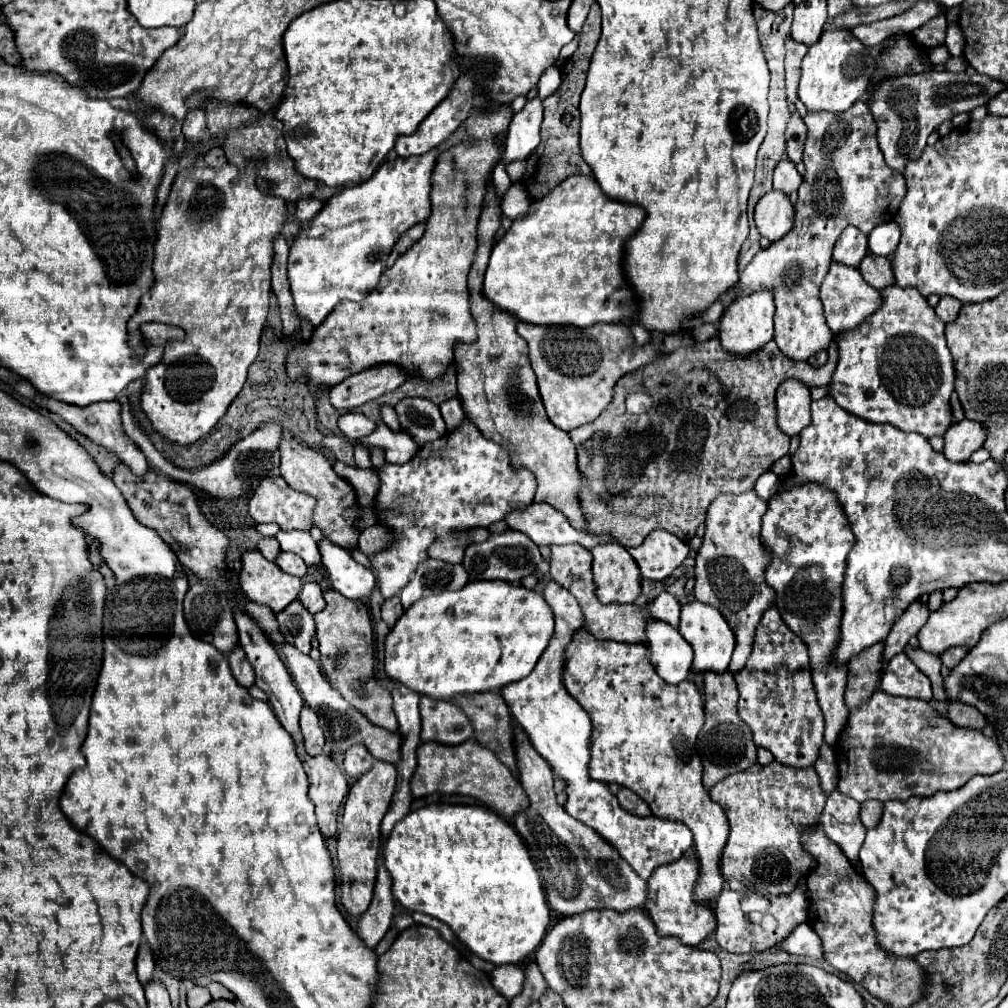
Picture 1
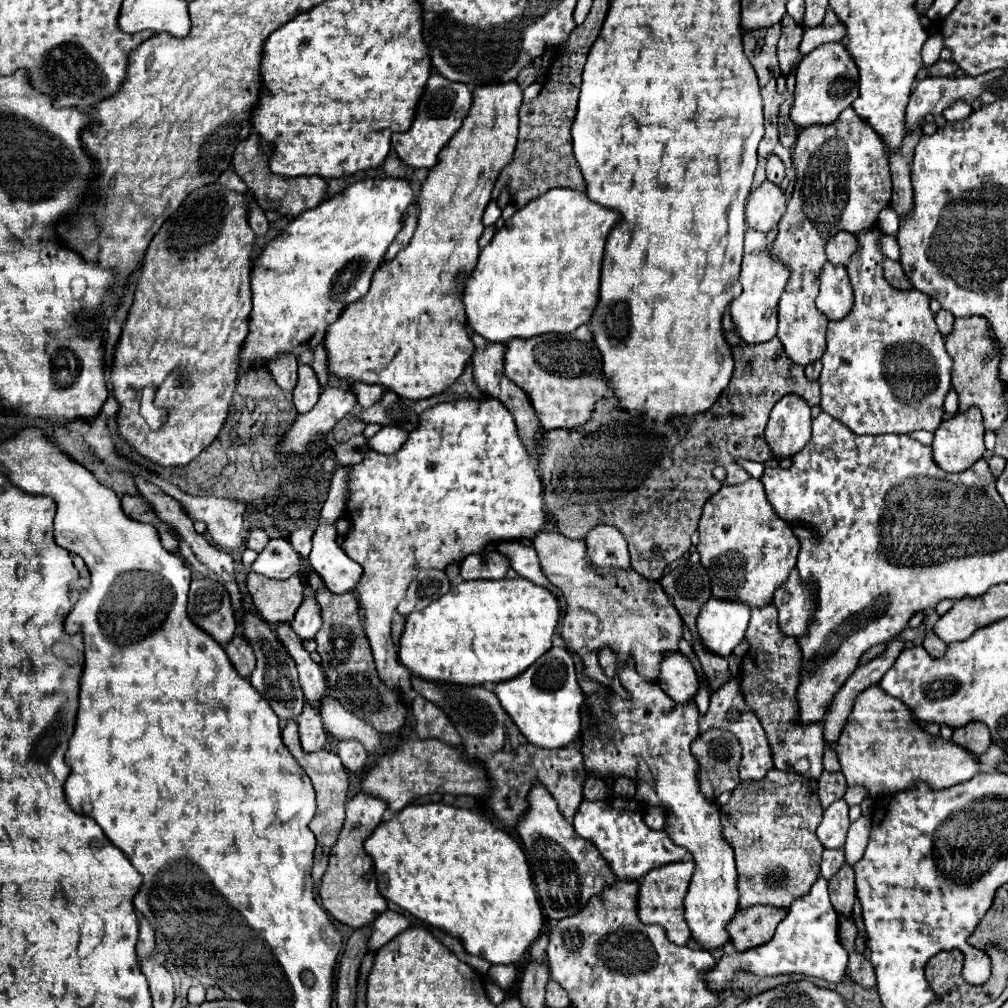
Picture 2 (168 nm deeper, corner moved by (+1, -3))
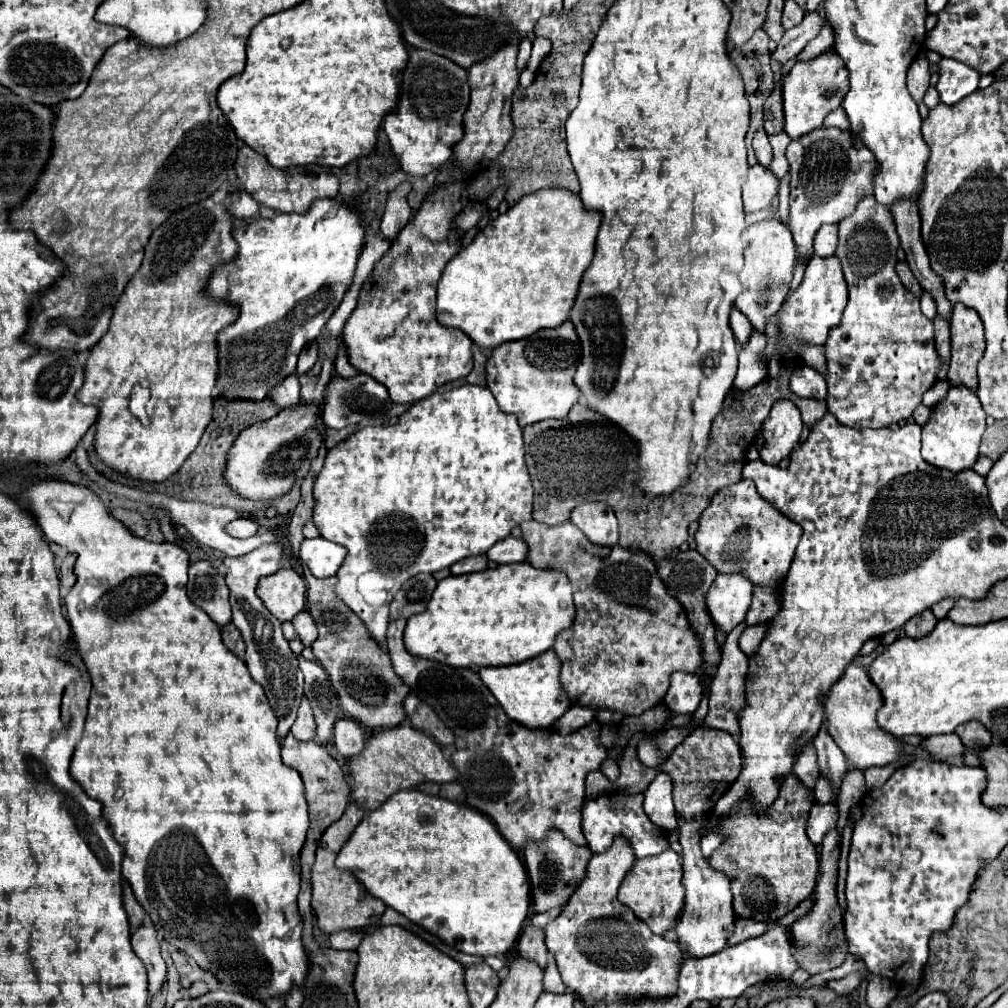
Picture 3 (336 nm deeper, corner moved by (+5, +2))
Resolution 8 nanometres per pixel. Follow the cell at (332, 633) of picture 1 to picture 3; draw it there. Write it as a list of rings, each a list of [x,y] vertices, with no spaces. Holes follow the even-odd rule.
[[[303,567],[303,577],[307,581],[307,611],[311,613],[311,617],[315,619],[317,623],[317,629],[319,629],[319,637],[317,641],[311,645],[313,649],[313,655],[315,659],[323,665],[323,669],[327,671],[329,679],[331,679],[331,685],[333,689],[337,691],[339,695],[339,701],[341,701],[341,707],[353,717],[357,719],[359,723],[367,725],[367,727],[395,727],[399,725],[403,719],[405,719],[405,711],[403,711],[403,699],[407,697],[409,693],[409,687],[401,681],[401,687],[395,687],[391,683],[391,679],[399,679],[393,671],[393,665],[391,665],[391,659],[389,655],[371,639],[369,631],[365,629],[363,621],[335,595],[335,585],[337,585],[337,579],[335,577],[329,577],[329,579],[317,579],[311,575],[311,571],[307,567]]]

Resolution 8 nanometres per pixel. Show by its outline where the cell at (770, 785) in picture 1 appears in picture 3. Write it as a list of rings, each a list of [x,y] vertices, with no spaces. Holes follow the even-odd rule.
[[[789,773],[781,779],[778,796],[771,807],[761,807],[757,801],[751,805],[739,801],[737,811],[719,819],[719,831],[725,841],[713,851],[709,863],[729,877],[737,917],[759,921],[781,919],[813,893],[819,873],[819,851],[809,843],[805,831],[813,803],[813,791],[805,789],[795,773]]]

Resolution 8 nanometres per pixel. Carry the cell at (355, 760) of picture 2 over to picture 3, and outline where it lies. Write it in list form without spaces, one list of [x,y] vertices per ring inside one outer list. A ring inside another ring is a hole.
[[[339,719],[335,723],[335,747],[345,757],[351,759],[353,755],[359,755],[365,749],[365,737],[357,721],[353,719]]]

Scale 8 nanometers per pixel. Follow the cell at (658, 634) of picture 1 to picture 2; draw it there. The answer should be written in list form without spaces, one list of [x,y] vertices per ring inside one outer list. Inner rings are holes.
[[[665,654],[663,664],[661,664],[661,676],[659,676],[659,686],[677,702],[677,704],[687,704],[693,700],[693,696],[699,690],[699,680],[697,674],[691,666],[691,662],[681,654]]]

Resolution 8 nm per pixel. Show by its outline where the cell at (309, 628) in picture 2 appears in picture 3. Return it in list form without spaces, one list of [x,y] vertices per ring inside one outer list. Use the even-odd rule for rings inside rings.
[[[301,611],[299,615],[295,615],[295,619],[291,623],[293,623],[297,635],[301,637],[301,641],[305,643],[305,647],[309,647],[313,643],[313,639],[317,639],[317,627],[315,627],[309,611]]]

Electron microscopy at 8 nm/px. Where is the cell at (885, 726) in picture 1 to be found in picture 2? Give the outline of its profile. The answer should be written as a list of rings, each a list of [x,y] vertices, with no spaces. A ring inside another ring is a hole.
[[[869,686],[857,696],[835,752],[841,762],[841,772],[845,770],[847,784],[865,786],[873,798],[911,788],[917,780],[929,782],[931,788],[955,786],[971,780],[979,772],[979,764],[965,748],[931,738],[917,724],[909,724],[909,708],[887,692],[881,692],[879,686]]]

